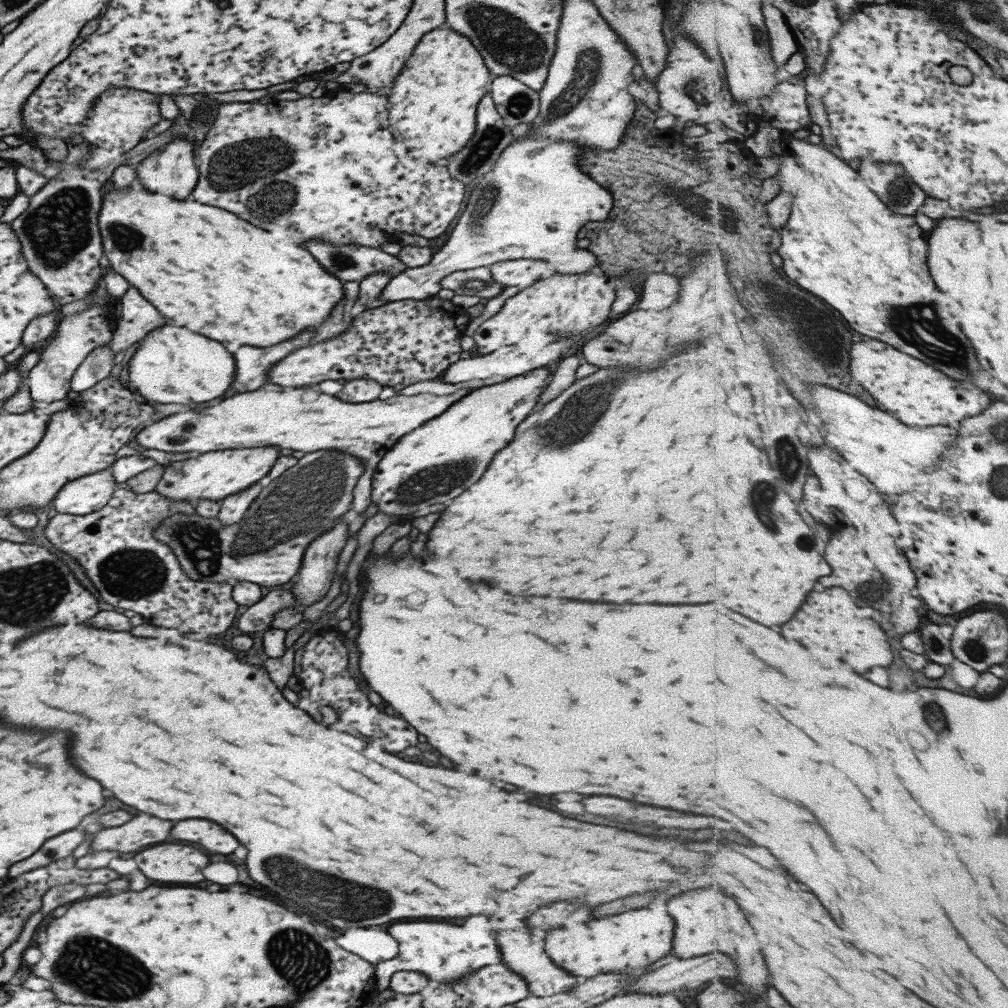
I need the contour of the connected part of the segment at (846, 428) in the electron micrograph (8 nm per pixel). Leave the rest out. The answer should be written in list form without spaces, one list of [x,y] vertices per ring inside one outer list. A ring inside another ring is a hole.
[[[816,386],[814,400],[820,416],[824,418],[822,434],[830,446],[839,450],[860,472],[863,472],[884,494],[906,494],[921,484],[939,466],[944,452],[958,440],[958,429],[950,426],[912,428],[892,414],[872,408],[862,398],[828,388]]]

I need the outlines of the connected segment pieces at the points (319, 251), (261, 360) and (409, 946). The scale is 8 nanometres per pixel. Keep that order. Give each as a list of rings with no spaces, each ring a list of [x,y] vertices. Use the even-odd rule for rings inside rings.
[[[306,241],[306,250],[328,274],[344,282],[360,282],[370,274],[402,274],[408,266],[398,256],[364,245],[333,245],[326,241]]]
[[[304,330],[296,338],[290,338],[288,342],[280,342],[280,346],[270,346],[270,348],[252,348],[252,346],[240,346],[234,352],[236,360],[236,378],[234,378],[234,390],[236,392],[248,392],[248,382],[250,390],[258,390],[266,384],[270,368],[286,358],[290,352],[302,348],[306,342],[314,338],[314,330]]]
[[[398,922],[388,928],[388,932],[398,941],[399,951],[392,960],[375,964],[378,990],[389,986],[392,974],[400,970],[425,974],[429,980],[451,986],[454,981],[467,977],[475,970],[494,964],[504,964],[496,940],[484,934],[472,934],[460,924],[452,922]]]

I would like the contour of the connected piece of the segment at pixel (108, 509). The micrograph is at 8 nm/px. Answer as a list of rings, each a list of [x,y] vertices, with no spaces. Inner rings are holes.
[[[116,489],[108,504],[101,509],[85,515],[60,514],[51,518],[44,528],[44,536],[76,562],[87,572],[88,578],[100,592],[102,600],[115,608],[134,610],[141,614],[146,622],[152,622],[160,628],[174,628],[180,633],[222,634],[228,631],[238,614],[237,602],[231,592],[232,582],[198,582],[188,578],[180,568],[180,563],[172,549],[165,542],[158,542],[153,532],[161,525],[164,518],[175,513],[195,514],[195,506],[189,500],[172,500],[163,497],[155,490],[136,494],[131,490]]]

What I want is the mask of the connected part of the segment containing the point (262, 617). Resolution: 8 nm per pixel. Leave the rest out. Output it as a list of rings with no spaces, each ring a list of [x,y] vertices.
[[[292,588],[289,590],[272,590],[262,597],[256,604],[249,606],[240,618],[238,618],[238,629],[243,634],[266,632],[272,625],[274,615],[282,608],[293,608],[297,602]]]

